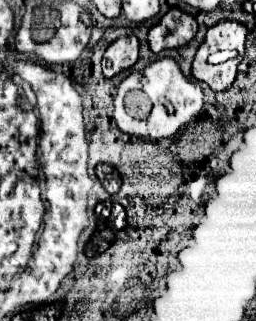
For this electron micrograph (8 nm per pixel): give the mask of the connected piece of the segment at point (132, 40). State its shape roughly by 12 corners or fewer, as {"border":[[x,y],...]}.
{"border":[[136,35],[116,39],[102,59],[112,79],[138,61]]}

